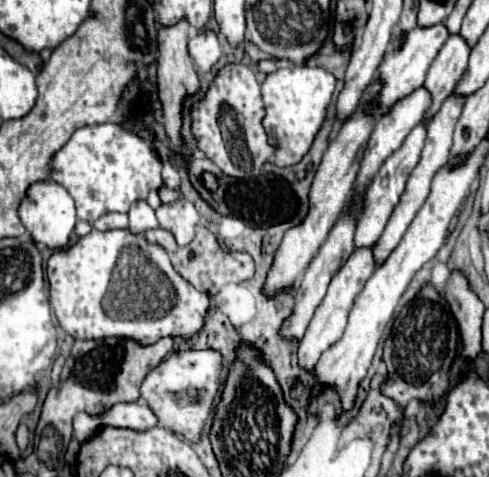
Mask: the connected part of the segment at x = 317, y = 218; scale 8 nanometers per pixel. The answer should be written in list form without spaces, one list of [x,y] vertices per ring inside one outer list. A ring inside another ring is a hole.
[[[359,109],[351,119],[347,119],[339,127],[333,143],[325,151],[323,161],[321,161],[321,165],[315,173],[315,179],[313,179],[313,185],[311,185],[311,191],[309,191],[309,211],[299,225],[291,227],[285,233],[285,237],[283,237],[283,241],[281,241],[277,253],[275,253],[273,265],[267,271],[267,281],[265,281],[263,293],[269,299],[273,299],[277,293],[285,291],[283,283],[287,283],[287,289],[291,289],[297,283],[297,279],[305,273],[305,269],[313,261],[321,243],[325,243],[329,231],[333,229],[333,223],[337,223],[337,219],[341,217],[341,213],[345,209],[345,203],[349,201],[349,195],[353,191],[355,177],[357,177],[357,167],[359,167],[359,161],[361,161],[363,151],[367,147],[369,135],[373,131],[373,123],[375,123],[373,117],[365,115]]]

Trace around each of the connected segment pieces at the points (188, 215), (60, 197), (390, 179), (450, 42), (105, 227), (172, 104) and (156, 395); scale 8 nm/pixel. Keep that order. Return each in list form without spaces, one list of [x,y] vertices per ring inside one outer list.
[[[179,199],[173,205],[161,205],[157,209],[159,227],[173,233],[177,245],[185,247],[195,237],[195,225],[199,221],[199,213],[195,211],[193,203],[187,199]]]
[[[41,181],[29,187],[27,197],[23,199],[21,207],[19,207],[19,217],[25,225],[25,229],[31,233],[31,237],[37,243],[43,243],[49,249],[63,249],[69,245],[71,233],[75,231],[75,223],[77,223],[77,215],[75,215],[75,203],[73,197],[65,191],[65,187],[61,187],[55,181]]]
[[[421,122],[411,133],[409,137],[405,139],[405,143],[401,145],[401,149],[397,149],[385,163],[383,167],[379,169],[379,173],[375,175],[373,183],[369,185],[367,193],[365,193],[365,203],[363,203],[363,211],[359,213],[359,219],[357,219],[357,229],[355,229],[355,249],[361,249],[361,247],[373,247],[377,243],[377,239],[381,237],[381,231],[385,229],[385,223],[389,221],[389,215],[393,213],[393,207],[399,203],[399,197],[405,189],[405,181],[409,179],[413,167],[417,165],[419,161],[419,155],[421,155],[421,149],[423,149],[423,143],[425,143],[427,135],[427,127]]]
[[[451,35],[441,47],[435,61],[431,63],[423,83],[423,87],[431,93],[431,107],[429,111],[425,111],[425,117],[423,117],[425,125],[429,125],[429,119],[433,119],[433,115],[437,113],[437,107],[441,107],[441,103],[453,93],[455,83],[459,81],[459,77],[467,67],[469,53],[471,49],[467,47],[467,43],[459,35]]]
[[[107,213],[101,219],[93,223],[95,229],[99,231],[109,231],[109,229],[123,229],[123,213]]]
[[[179,21],[177,25],[171,27],[161,27],[159,29],[159,57],[157,57],[157,83],[159,83],[159,99],[163,103],[163,123],[167,137],[175,147],[181,147],[185,141],[181,137],[181,127],[183,127],[183,101],[189,95],[199,93],[199,79],[195,73],[195,67],[191,63],[191,57],[187,53],[187,21]]]
[[[185,349],[175,351],[161,361],[143,381],[141,397],[149,403],[159,421],[173,433],[183,435],[187,441],[201,439],[205,421],[209,421],[215,397],[219,395],[219,373],[223,369],[223,355],[215,349]]]

